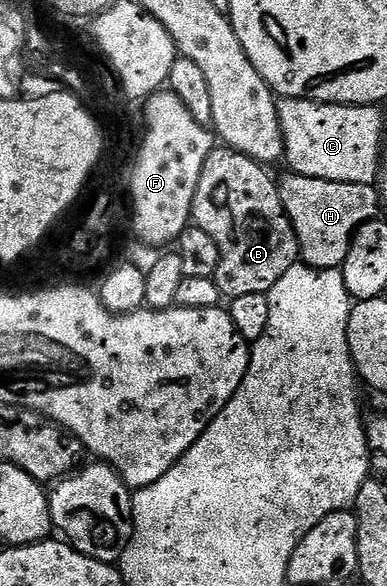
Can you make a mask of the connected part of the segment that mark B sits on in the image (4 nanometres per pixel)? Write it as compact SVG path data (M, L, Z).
M216 146L202 166L202 178L198 178L198 190L194 194L192 220L194 224L213 238L220 251L220 265L214 277L221 297L242 298L242 294L267 293L300 259L299 240L294 226L283 208L277 181L265 165L259 164L227 146Z

